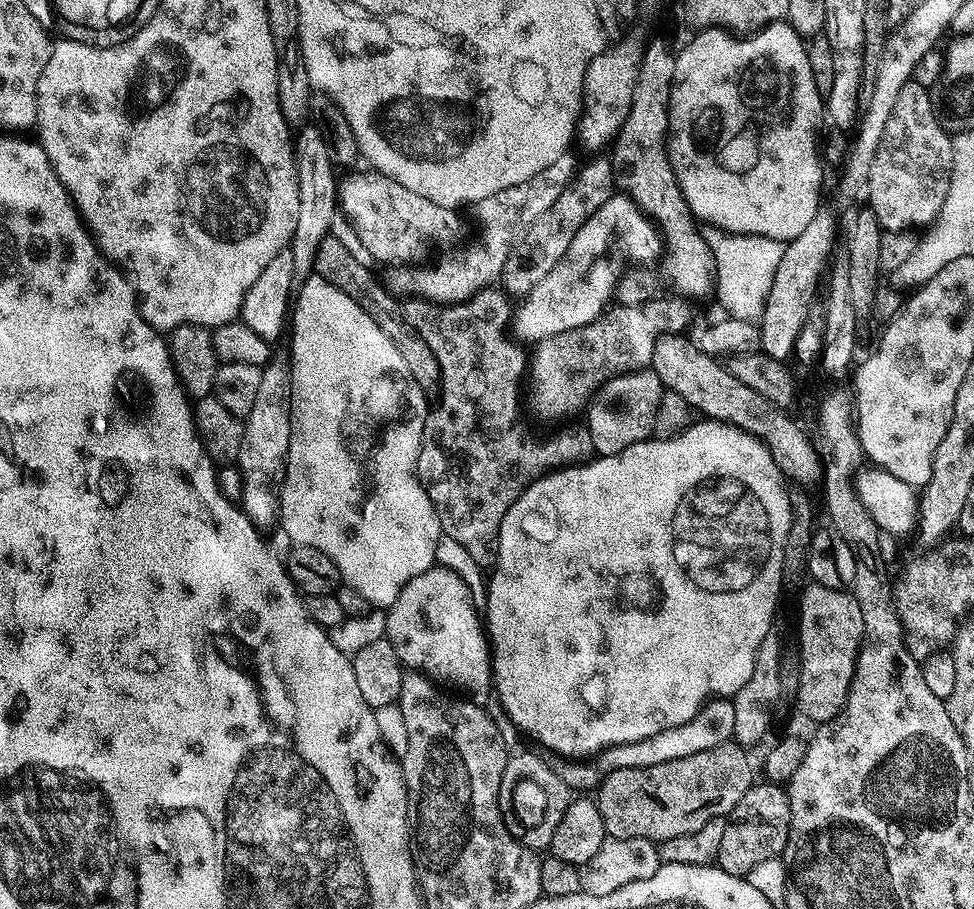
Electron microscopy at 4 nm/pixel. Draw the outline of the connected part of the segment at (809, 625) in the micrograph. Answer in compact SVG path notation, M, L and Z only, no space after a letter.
M808 582L804 588L804 593L800 596L800 644L804 648L809 648L808 657L804 660L804 665L798 668L799 675L799 689L798 697L800 696L800 712L808 720L816 720L817 725L827 724L828 721L833 720L837 714L843 710L844 703L848 697L848 691L852 685L852 675L856 669L856 659L860 653L860 649L864 642L864 627L862 626L862 610L858 610L858 602L852 596L851 591L841 590L838 588L827 588L815 582Z

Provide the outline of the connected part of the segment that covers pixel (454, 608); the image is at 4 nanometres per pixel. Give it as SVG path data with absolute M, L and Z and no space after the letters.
M433 566L420 576L415 576L398 594L398 598L386 612L387 639L396 645L396 653L409 669L419 670L437 681L449 680L450 683L457 684L460 688L469 688L472 692L484 692L487 688L489 691L493 683L492 654L481 609L480 612L476 609L472 592L464 585L463 578L448 568L440 567Z

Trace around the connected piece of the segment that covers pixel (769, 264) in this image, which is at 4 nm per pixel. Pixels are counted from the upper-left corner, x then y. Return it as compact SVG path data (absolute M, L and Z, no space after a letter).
M711 226L705 227L703 233L704 241L710 246L712 257L716 260L714 286L724 298L727 315L734 320L759 321L767 304L767 296L771 294L771 284L782 261L785 245L765 236L743 236Z

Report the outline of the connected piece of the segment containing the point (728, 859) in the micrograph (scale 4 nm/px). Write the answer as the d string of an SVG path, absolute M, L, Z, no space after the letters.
M756 782L742 794L738 806L724 820L722 842L718 845L715 863L726 874L747 877L754 866L777 859L787 849L790 830L788 793L779 783Z

